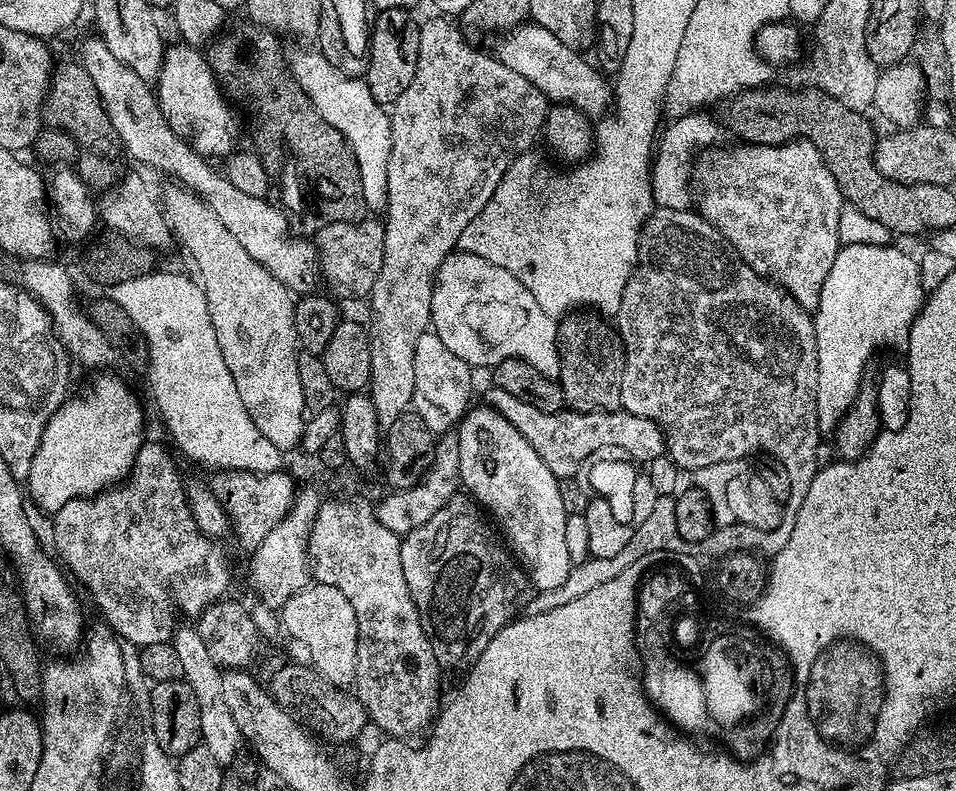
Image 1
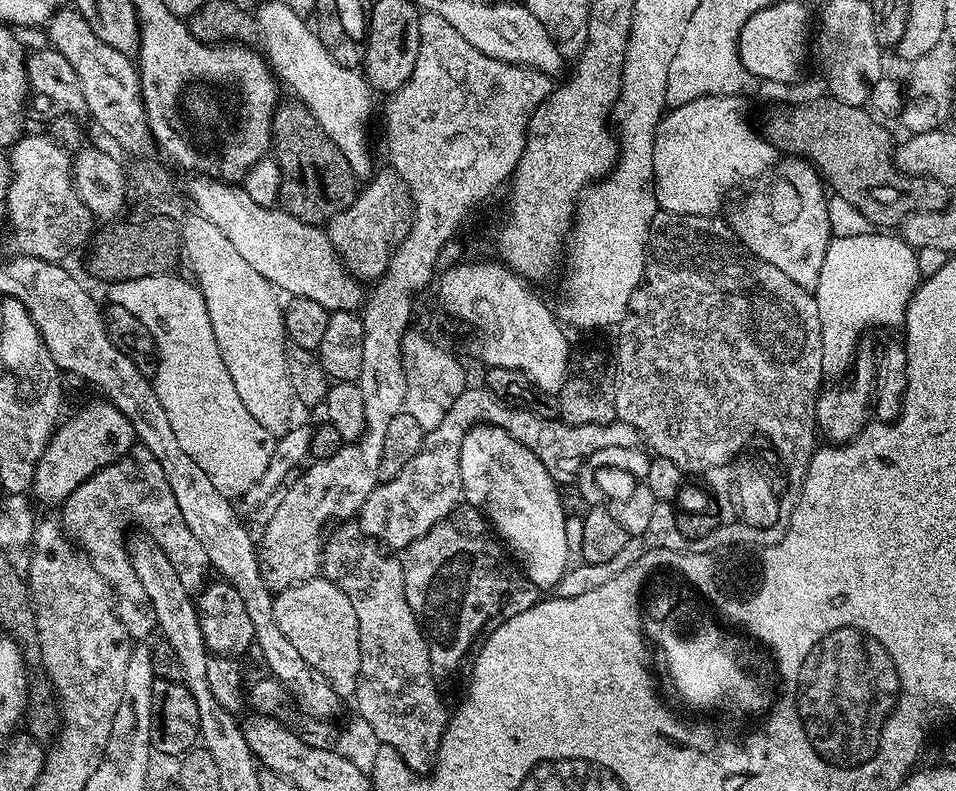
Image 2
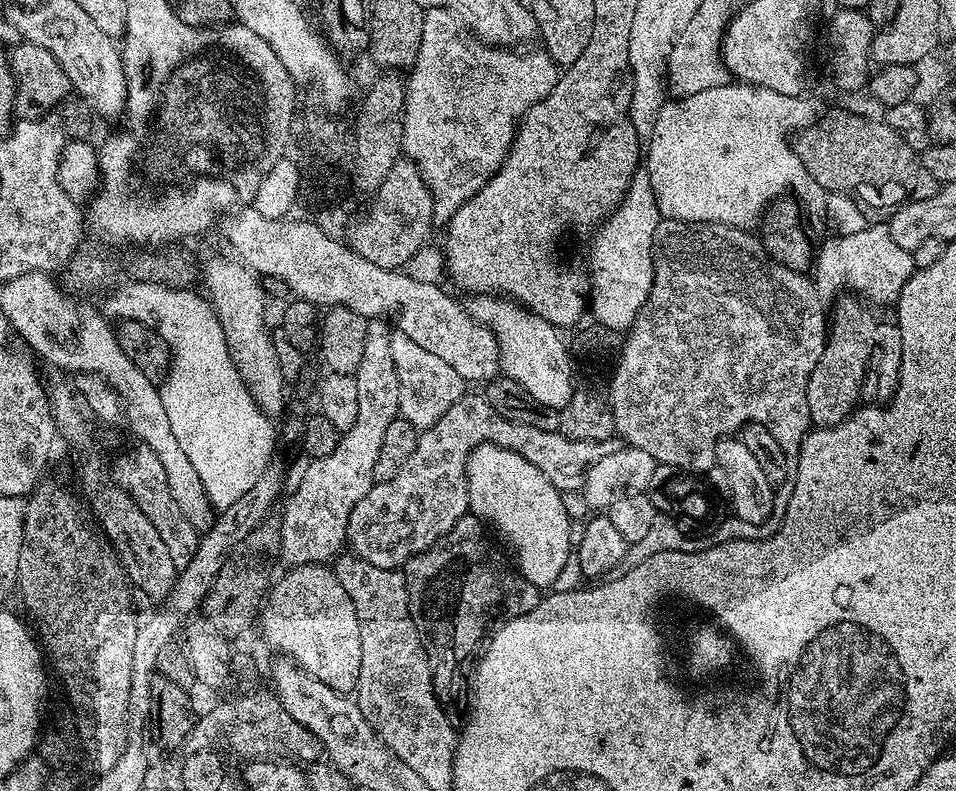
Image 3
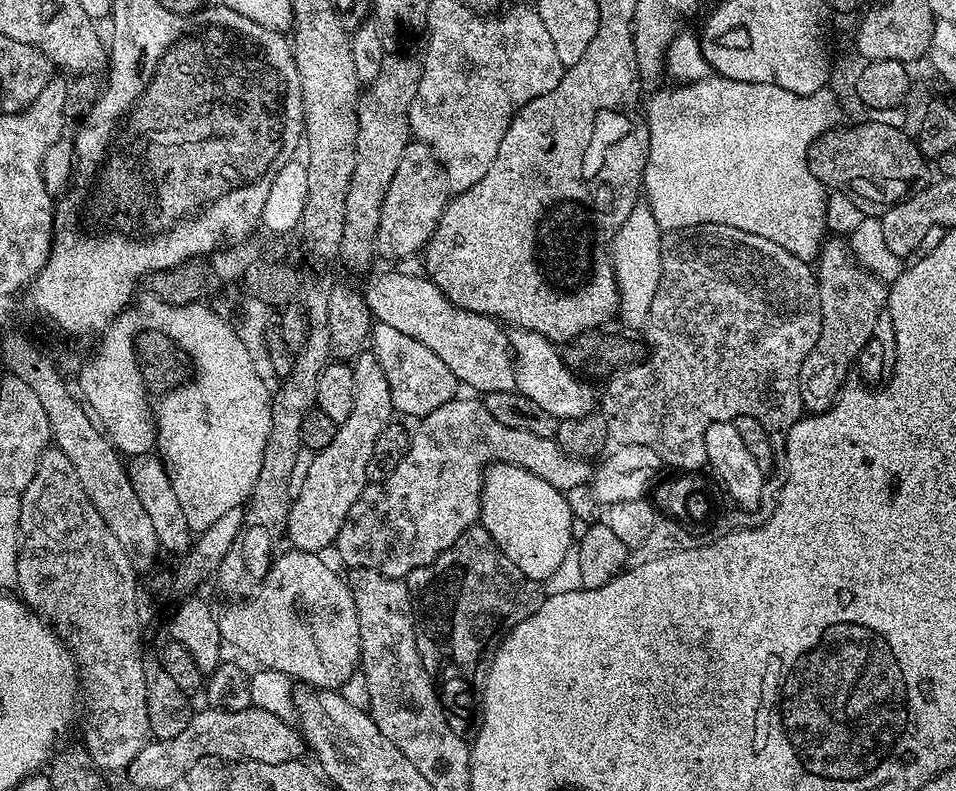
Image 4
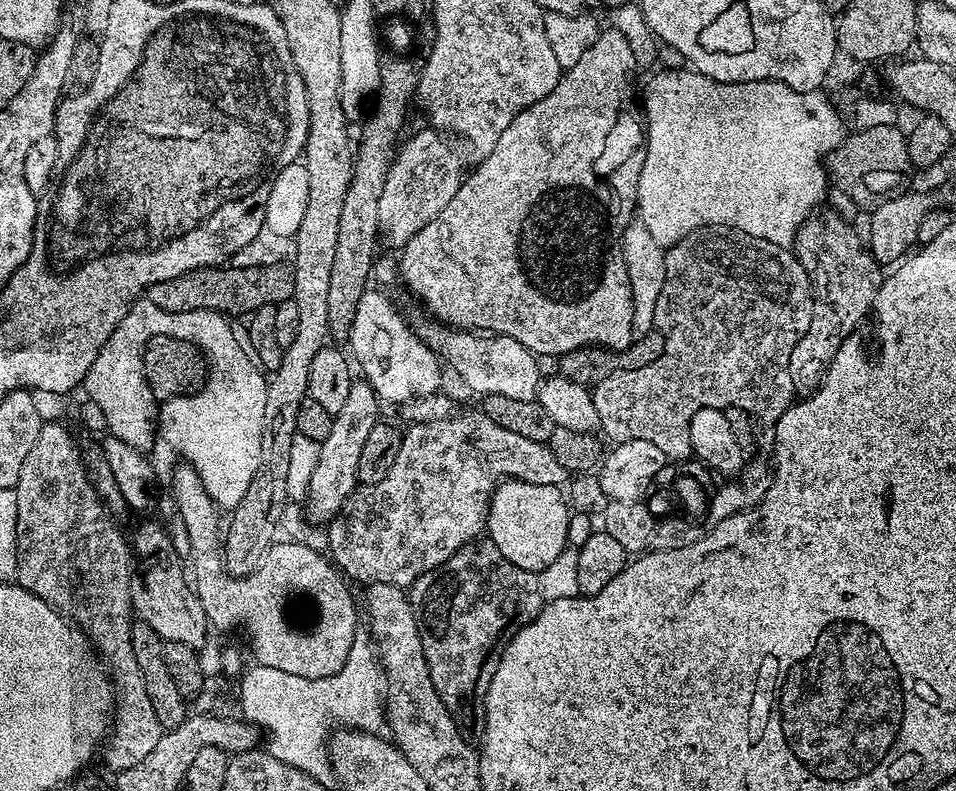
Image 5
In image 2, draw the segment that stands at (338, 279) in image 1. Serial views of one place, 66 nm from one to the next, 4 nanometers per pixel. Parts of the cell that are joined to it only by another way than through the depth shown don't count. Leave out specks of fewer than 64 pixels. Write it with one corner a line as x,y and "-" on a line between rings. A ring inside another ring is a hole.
384,166
357,191
356,201
349,208
327,221
326,231
348,271
361,282
375,282
388,269
398,241
408,231
411,214
412,202
402,178
391,167

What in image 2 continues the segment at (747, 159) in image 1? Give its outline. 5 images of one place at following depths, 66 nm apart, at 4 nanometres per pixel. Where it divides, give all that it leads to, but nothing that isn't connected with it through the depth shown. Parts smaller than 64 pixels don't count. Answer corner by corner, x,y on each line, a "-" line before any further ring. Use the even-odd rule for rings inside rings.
781,159
775,165
775,172
776,181
768,196
746,197
726,216
726,223
753,256
778,266
778,270
798,282
798,286
812,290
818,282
818,274
822,274
822,261
833,237
828,213
830,196
820,173
806,159

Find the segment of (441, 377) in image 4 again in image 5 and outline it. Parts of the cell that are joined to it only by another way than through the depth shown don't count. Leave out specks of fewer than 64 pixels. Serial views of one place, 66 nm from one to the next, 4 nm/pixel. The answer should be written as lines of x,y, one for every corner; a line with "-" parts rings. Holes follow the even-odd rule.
367,290
362,294
354,311
346,344
352,347
351,359
358,368
360,363
364,371
363,379
376,391
381,401
388,403
389,400
392,404
403,406
411,400
424,400
441,391
440,357
416,337
413,325
407,324
396,313
395,306
380,292

